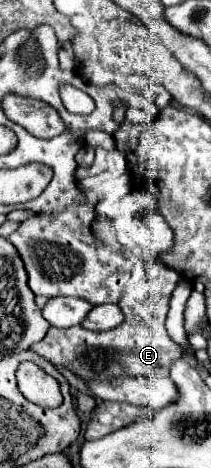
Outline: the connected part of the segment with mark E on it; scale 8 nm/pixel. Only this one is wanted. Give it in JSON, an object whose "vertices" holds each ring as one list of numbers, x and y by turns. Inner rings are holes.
{"vertices":[[145,262,147,280,125,290,121,298,121,310,125,314,123,324,107,332,91,332,83,326,71,328,49,328,47,336,33,344,31,350,47,358,55,366,69,368,83,380,113,380,117,376,169,376,173,360,181,356,181,348,169,338,165,318,169,310,169,298,177,280,181,278,175,270,165,264],[163,270,163,274,153,274]]}

